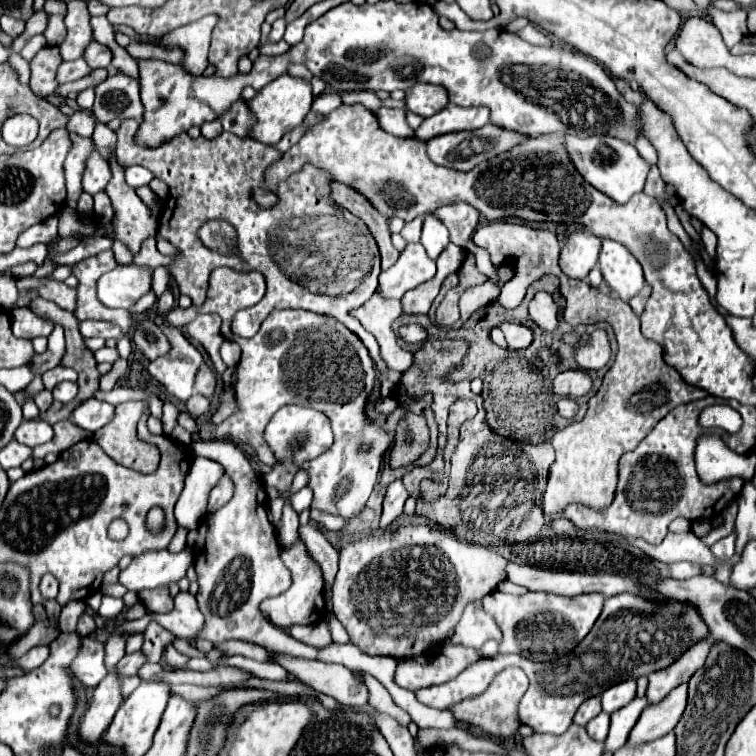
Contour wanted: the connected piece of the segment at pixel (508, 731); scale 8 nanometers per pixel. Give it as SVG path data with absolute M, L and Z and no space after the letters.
M508 668L507 671L503 670L495 677L484 695L476 697L476 699L466 699L466 701L454 705L450 711L458 719L462 719L474 727L482 727L490 735L498 735L498 737L508 739L508 737L514 737L520 729L518 703L520 703L526 689L528 689L528 677L525 673L519 668Z

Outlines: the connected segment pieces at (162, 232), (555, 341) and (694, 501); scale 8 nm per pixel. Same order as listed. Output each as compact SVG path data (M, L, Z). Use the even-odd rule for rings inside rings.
M136 119L122 121L116 133L116 159L122 167L142 165L170 185L158 235L178 249L178 253L172 255L170 269L180 293L188 295L194 305L202 305L212 269L230 267L234 271L260 271L266 277L266 295L260 303L236 313L231 324L234 335L254 337L260 323L274 309L306 309L344 323L366 345L378 373L390 371L380 357L374 335L370 335L352 315L378 287L378 247L358 217L332 203L328 197L330 177L322 169L304 167L304 171L290 177L286 183L280 183L276 193L280 201L272 209L260 209L250 199L250 189L262 185L264 169L280 157L274 147L254 139L240 139L230 133L222 133L216 139L192 139L188 133L180 133L160 147L140 147L134 141L138 127ZM214 219L228 221L236 229L234 253L222 255L206 249L198 237L198 229Z
M544 275L542 279L538 279L534 283L532 289L528 289L526 299L522 301L522 305L514 311L506 311L506 309L498 309L498 303L488 303L484 307L480 307L478 311L472 313L472 317L458 329L454 331L452 337L460 337L466 339L470 343L470 349L464 357L464 365L460 371L452 373L452 379L474 379L474 377L482 377L484 379L484 391L482 391L482 399L484 399L484 409L486 409L486 419L488 425L492 427L492 431L496 431L498 435L516 439L516 441L526 441L526 443L544 443L550 439L550 431L554 429L554 417L556 417L556 401L560 399L554 391L552 391L552 379L554 375L558 375L560 371L568 371L568 369L578 369L576 361L574 361L574 349L572 345L566 345L562 341L564 331L574 331L568 329L566 323L560 319L560 327L552 333L540 329L536 323L532 323L528 319L528 299L532 293L536 291L550 291L550 295L556 299L558 305L564 303L564 299L558 293L558 279L554 275ZM504 321L512 321L512 323L522 323L528 325L534 331L534 341L532 345L524 351L524 353L502 353L494 343L490 343L490 329L504 323ZM540 349L554 349L560 355L558 365L554 363L544 363L538 357Z
M704 397L692 403L680 405L674 411L670 411L664 419L660 419L654 431L650 431L650 435L644 437L642 443L634 451L626 453L620 459L618 489L610 507L596 511L596 509L576 505L576 507L564 509L562 517L572 521L576 527L596 527L598 531L638 535L638 537L644 537L650 545L660 545L662 539L666 537L668 525L676 517L684 517L688 521L704 519L706 515L708 517L712 515L714 505L716 505L716 513L722 511L729 501L738 497L744 481L739 478L734 483L737 482L740 485L731 484L729 487L724 487L726 483L704 485L698 479L696 469L694 469L696 439L708 431L700 427L698 417L704 407L714 405L714 403L718 403L716 397Z

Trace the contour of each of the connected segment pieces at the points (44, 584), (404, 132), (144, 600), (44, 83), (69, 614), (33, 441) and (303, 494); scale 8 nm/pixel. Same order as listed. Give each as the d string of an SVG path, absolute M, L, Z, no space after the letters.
M44 575L40 581L40 593L44 599L56 599L58 595L58 581L52 575Z
M380 107L376 111L378 123L384 131L398 135L398 137L412 137L412 129L406 123L406 111L404 109L388 109L388 107Z
M168 589L144 590L139 593L139 601L154 613L168 613L172 611L174 603Z
M48 47L42 49L32 61L32 79L30 79L30 89L36 95L52 95L54 89L58 87L56 83L56 69L62 63L62 57L58 53L58 47Z
M71 601L65 605L60 613L58 619L58 626L61 632L68 633L69 631L76 631L78 618L86 609L84 601Z
M22 421L22 425L16 431L16 441L24 443L28 447L36 447L42 443L48 443L52 439L52 427L44 421Z
M306 487L292 495L292 507L298 514L304 511L306 507L310 507L310 503L312 503L312 493Z

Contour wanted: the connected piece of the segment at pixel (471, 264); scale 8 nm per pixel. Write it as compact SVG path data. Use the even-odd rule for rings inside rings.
M468 251L466 255L466 261L462 263L462 267L458 269L458 277L460 277L460 291L472 287L472 285L480 285L486 281L486 275L482 275L476 267L476 259L474 259L474 253Z

